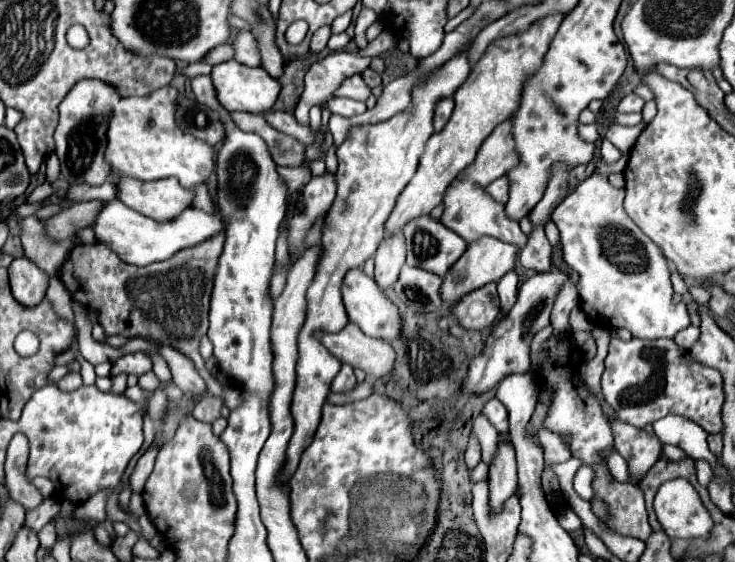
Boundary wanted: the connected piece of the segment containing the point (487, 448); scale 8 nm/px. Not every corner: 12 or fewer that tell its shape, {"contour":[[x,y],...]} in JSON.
{"contour":[[483,414],[473,422],[482,461],[493,458],[499,433]]}

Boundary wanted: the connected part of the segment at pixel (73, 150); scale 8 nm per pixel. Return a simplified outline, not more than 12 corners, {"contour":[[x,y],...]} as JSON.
{"contour":[[79,81],[59,105],[61,179],[103,185],[107,117],[119,95]]}

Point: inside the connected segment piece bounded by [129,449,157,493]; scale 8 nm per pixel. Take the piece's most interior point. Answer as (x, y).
(137, 479)

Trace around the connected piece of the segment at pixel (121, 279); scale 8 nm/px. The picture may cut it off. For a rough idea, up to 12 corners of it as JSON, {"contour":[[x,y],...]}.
{"contour":[[225,233],[149,267],[75,245],[61,281],[105,335],[143,335],[205,369],[209,295]]}

